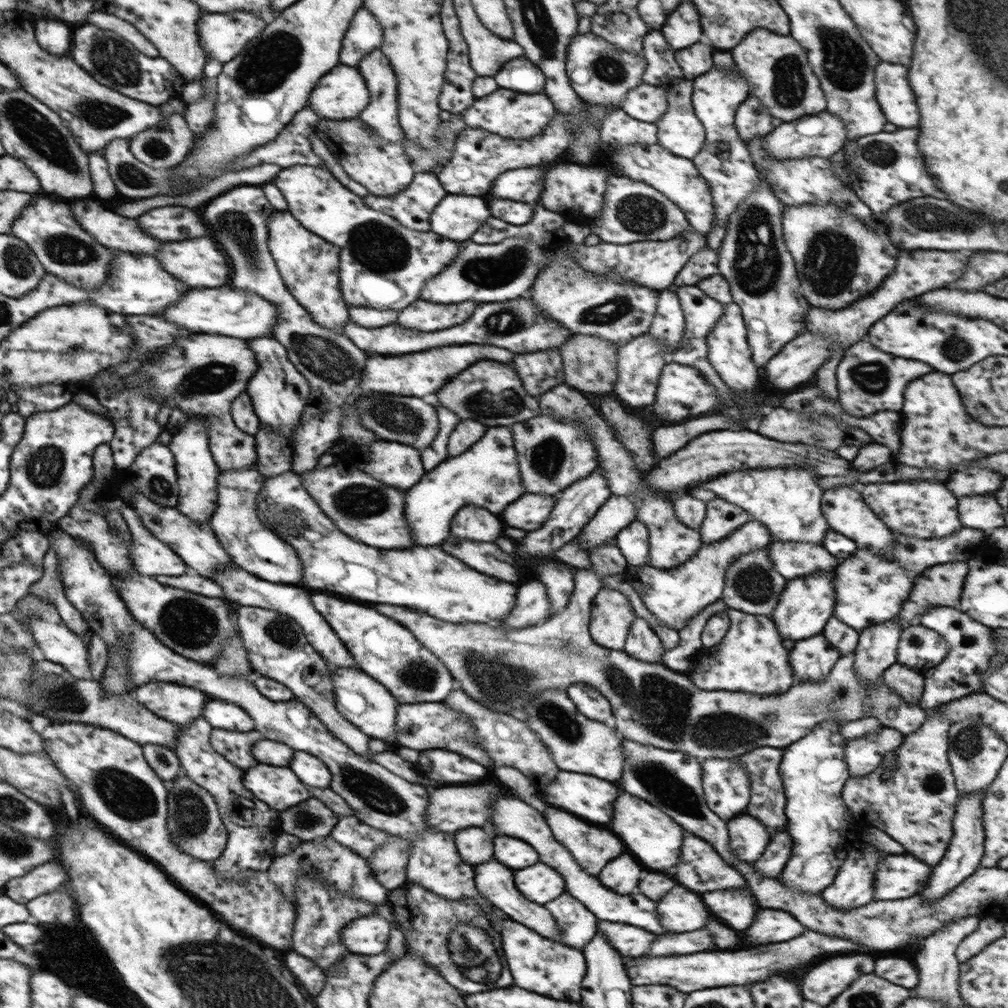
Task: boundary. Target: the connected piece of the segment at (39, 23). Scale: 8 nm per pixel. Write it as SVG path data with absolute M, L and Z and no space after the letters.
M46 18L44 20L36 20L35 34L36 38L40 38L40 42L44 42L44 50L52 50L52 54L68 56L71 49L71 37L73 35L73 27L66 22L57 20L56 18Z

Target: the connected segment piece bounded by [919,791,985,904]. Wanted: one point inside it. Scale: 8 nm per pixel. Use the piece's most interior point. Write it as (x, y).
(963, 856)

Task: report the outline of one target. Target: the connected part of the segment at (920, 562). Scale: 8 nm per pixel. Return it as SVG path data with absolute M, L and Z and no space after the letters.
M964 528L958 534L952 534L948 538L914 538L913 536L894 533L895 539L897 540L896 547L894 547L894 551L890 551L886 555L876 555L872 551L858 549L856 554L841 560L835 568L833 580L835 605L833 606L833 616L858 632L870 625L893 619L898 616L904 602L909 597L915 578L925 568L936 566L938 562L954 562L954 560L970 561L973 555L977 555L976 550L972 554L972 548L978 546L978 544L983 544L982 540L986 538L987 533L984 530L968 530L968 528Z

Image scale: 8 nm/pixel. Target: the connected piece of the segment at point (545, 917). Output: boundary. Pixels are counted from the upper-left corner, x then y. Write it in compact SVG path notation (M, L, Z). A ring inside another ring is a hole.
M490 860L490 862L483 862L478 866L473 866L474 869L474 882L478 893L488 899L492 905L502 912L506 913L511 920L534 930L537 934L543 937L552 939L554 941L562 942L560 931L558 931L558 925L556 925L556 919L552 917L550 911L544 908L544 905L536 905L534 902L526 899L514 886L512 882L512 870L502 866L498 860Z

